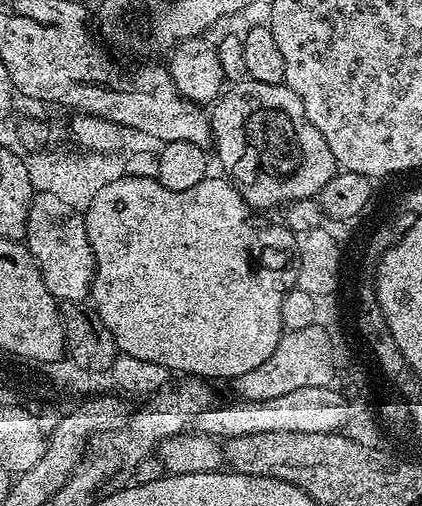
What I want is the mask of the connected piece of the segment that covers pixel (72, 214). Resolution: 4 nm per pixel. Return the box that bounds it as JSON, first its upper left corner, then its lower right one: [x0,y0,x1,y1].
[24,192,94,304]

